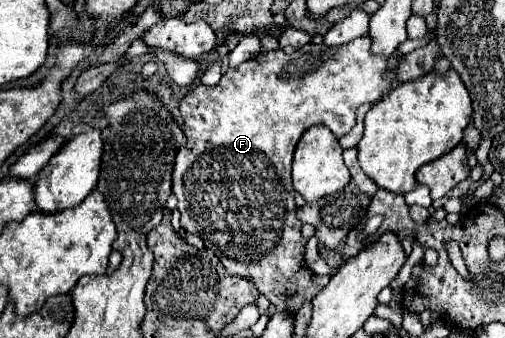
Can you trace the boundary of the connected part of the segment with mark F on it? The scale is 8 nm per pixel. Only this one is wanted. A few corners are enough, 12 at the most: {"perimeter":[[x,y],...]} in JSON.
{"perimeter":[[370,37],[268,51],[180,101],[182,229],[294,315],[290,179],[396,85]]}

